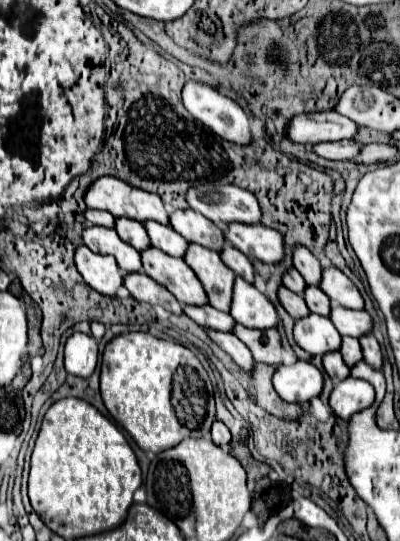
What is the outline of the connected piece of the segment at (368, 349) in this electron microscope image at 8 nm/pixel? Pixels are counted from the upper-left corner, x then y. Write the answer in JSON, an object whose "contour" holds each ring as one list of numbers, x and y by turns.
{"contour":[[365,335,359,339,361,341,361,347,363,347,363,357,365,357,365,363,373,369,379,369,383,367,383,355,381,355,381,347,377,343,377,339,373,335]]}

